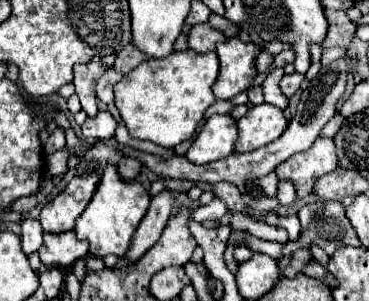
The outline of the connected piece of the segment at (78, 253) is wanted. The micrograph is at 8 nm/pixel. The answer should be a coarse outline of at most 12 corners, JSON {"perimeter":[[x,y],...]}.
{"perimeter":[[75,232],[43,234],[45,266],[69,268],[89,252]]}

